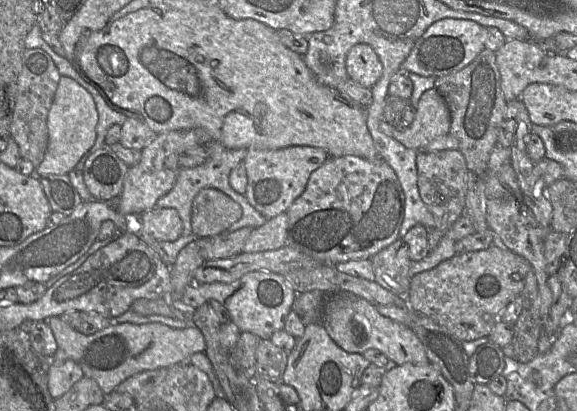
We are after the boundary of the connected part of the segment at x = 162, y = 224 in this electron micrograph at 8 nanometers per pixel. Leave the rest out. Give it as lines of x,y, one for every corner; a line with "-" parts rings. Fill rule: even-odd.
154,207
141,214
140,231
157,241
175,241
183,233
183,222
175,208

